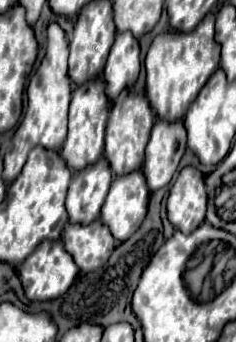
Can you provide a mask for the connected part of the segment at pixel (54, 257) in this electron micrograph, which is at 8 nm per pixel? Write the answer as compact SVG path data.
M44 240L24 260L18 274L30 300L52 300L70 288L78 268L60 240Z

